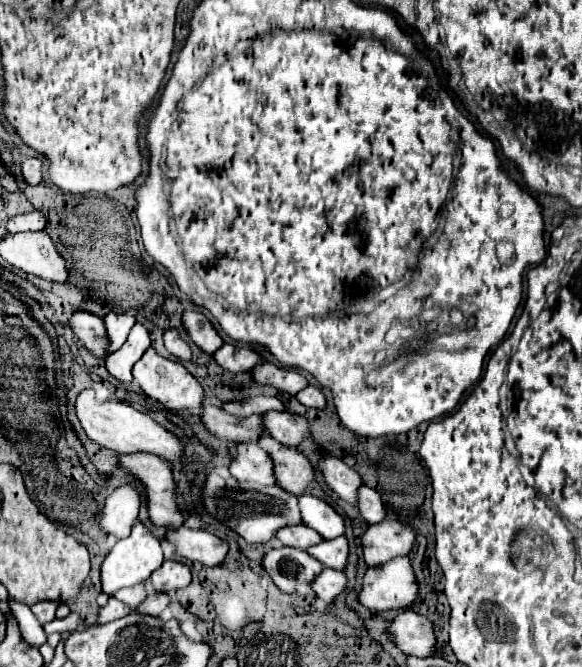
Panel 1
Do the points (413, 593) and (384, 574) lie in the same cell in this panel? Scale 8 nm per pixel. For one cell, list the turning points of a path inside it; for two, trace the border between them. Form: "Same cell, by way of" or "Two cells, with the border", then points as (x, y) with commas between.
Same cell, by way of (398, 587)

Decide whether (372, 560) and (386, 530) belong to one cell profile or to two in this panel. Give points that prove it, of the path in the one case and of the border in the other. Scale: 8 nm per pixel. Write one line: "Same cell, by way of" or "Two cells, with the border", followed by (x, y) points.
Same cell, by way of (381, 546)

